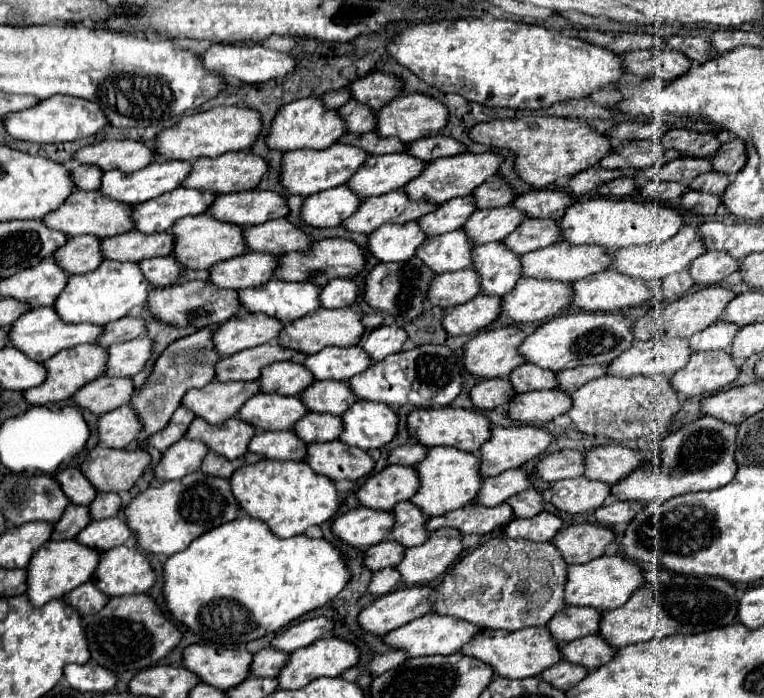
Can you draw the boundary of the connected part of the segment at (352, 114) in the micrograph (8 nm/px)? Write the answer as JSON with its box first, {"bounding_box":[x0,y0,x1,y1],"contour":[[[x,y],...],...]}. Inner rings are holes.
{"bounding_box":[338,101,374,135],"contour":[[[348,101],[342,105],[338,115],[344,119],[348,133],[362,135],[374,129],[374,111],[370,111],[366,105],[358,105],[358,101]]]}

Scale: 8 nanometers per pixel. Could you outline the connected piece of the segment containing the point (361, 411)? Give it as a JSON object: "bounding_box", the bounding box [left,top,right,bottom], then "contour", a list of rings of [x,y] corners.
{"bounding_box":[340,401,398,449],"contour":[[[356,401],[342,415],[340,441],[358,449],[378,449],[388,445],[396,435],[398,417],[384,403]]]}

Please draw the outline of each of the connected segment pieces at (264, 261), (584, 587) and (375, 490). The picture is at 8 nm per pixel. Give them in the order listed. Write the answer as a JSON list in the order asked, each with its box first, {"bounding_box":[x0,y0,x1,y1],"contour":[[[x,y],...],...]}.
[{"bounding_box":[210,253,276,289],"contour":[[[244,253],[210,269],[210,283],[222,289],[246,289],[258,287],[272,279],[276,257],[268,253]]]},{"bounding_box":[564,557,644,611],"contour":[[[596,557],[590,563],[584,565],[568,565],[568,577],[566,577],[566,589],[564,589],[564,601],[566,605],[578,603],[586,607],[594,607],[600,611],[610,611],[628,601],[634,589],[638,589],[644,583],[642,571],[638,565],[634,565],[628,559],[622,557]]]},{"bounding_box":[356,465,418,511],"contour":[[[388,465],[376,475],[370,475],[360,489],[356,499],[368,509],[392,511],[396,503],[408,501],[418,489],[418,477],[412,467]]]}]

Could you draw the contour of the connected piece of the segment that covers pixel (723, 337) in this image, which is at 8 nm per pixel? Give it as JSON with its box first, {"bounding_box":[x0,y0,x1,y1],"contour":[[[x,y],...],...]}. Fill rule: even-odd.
{"bounding_box":[688,321,740,351],"contour":[[[716,321],[714,325],[706,327],[704,331],[694,333],[692,337],[688,337],[690,341],[690,351],[714,351],[714,349],[728,349],[732,343],[732,337],[736,335],[740,327],[734,323],[726,323],[726,321]]]}

